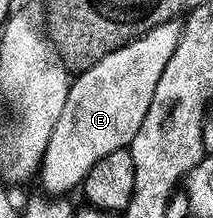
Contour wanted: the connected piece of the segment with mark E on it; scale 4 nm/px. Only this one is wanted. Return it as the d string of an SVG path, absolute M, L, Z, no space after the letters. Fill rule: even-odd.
M179 19L159 23L138 39L111 51L69 83L66 103L47 143L38 173L38 181L40 180L43 187L41 189L47 195L62 196L75 187L77 189L83 183L85 175L89 173L90 167L98 162L98 158L105 157L113 150L128 148L132 144L134 135L138 134L138 129L146 116L146 110L149 109L158 80L174 50L177 49L182 28L183 23Z

